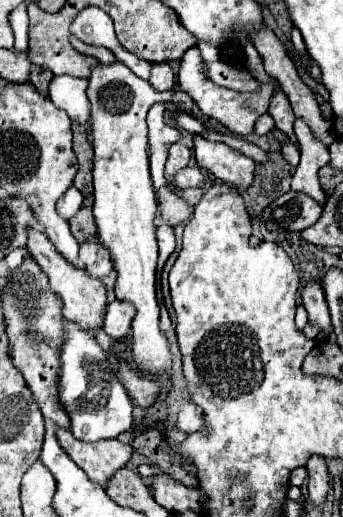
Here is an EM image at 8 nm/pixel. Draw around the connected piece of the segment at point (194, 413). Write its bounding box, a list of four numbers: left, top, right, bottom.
[176,401,204,433]

